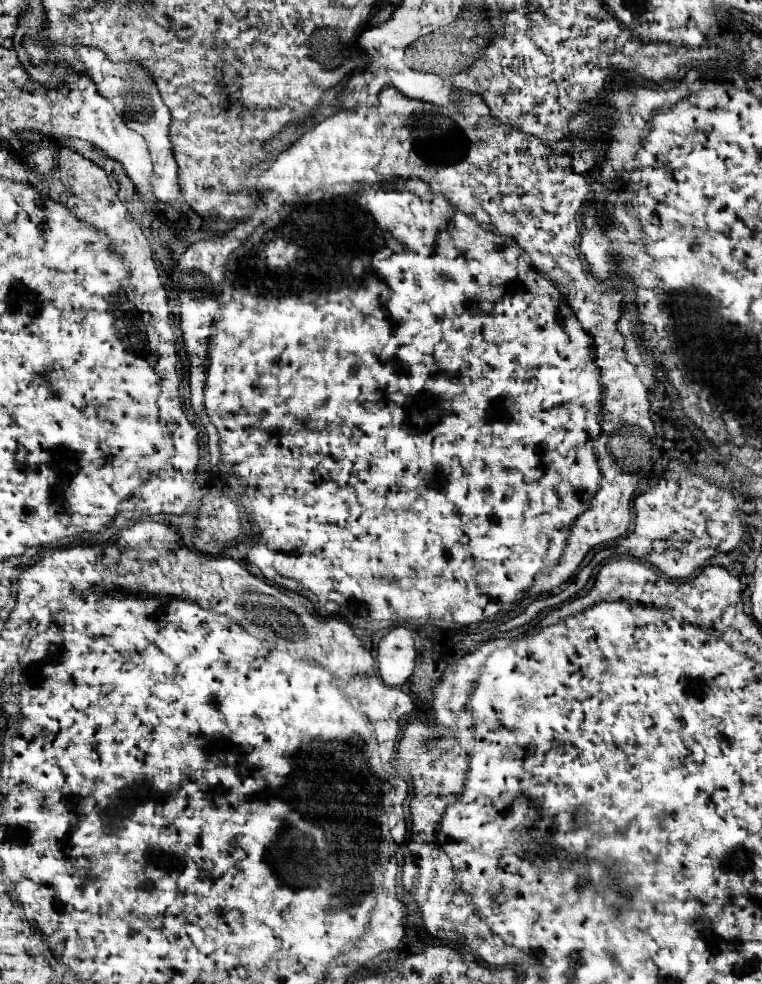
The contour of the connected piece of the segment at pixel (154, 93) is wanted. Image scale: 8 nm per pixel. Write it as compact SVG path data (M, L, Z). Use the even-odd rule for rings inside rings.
M57 45L53 49L53 55L55 55L55 51L57 51L57 61L63 59L63 61L71 63L77 71L91 75L91 79L97 83L101 95L111 99L117 105L117 111L123 117L125 125L129 129L137 131L145 139L149 153L151 153L151 161L153 161L151 183L153 183L155 197L163 203L183 203L183 195L181 195L181 189L177 183L177 163L173 157L173 145L169 141L171 113L165 107L149 69L143 65L137 65L137 63L111 63L105 57L105 53L101 53L101 49L93 49L93 47L85 47L85 45L75 45L75 47ZM139 81L145 81L151 89L145 89L143 83L139 83Z

